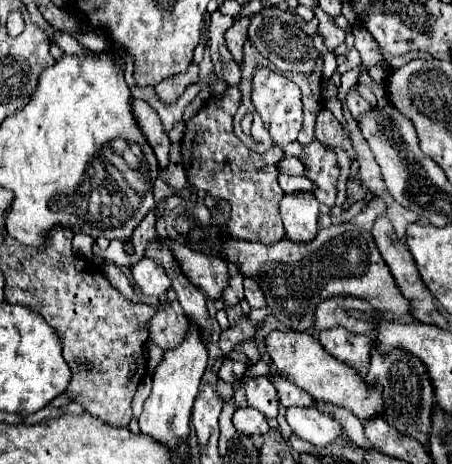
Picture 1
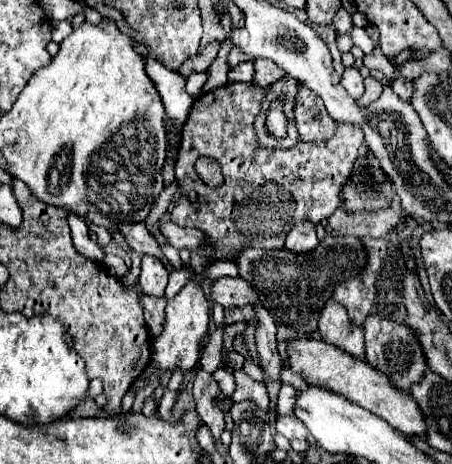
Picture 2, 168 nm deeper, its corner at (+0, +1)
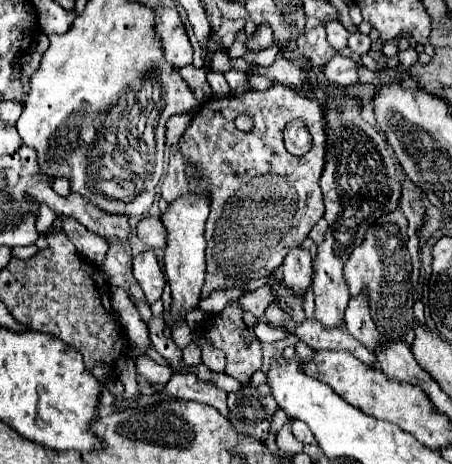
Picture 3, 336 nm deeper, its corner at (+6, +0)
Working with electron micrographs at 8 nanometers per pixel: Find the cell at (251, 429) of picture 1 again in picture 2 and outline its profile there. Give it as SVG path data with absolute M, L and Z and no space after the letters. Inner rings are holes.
M281 415L281 417L277 417L275 427L287 439L307 439L307 435L309 435L307 427L295 415Z

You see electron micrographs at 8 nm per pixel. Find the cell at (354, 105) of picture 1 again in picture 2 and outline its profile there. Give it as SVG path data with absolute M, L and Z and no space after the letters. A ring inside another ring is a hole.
M345 67L341 75L341 85L347 89L347 93L353 99L359 99L363 95L363 77L357 67Z

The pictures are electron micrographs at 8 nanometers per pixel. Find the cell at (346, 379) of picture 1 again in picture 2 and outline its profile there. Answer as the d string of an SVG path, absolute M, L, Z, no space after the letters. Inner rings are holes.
M323 339L291 341L287 347L287 355L291 369L297 375L301 375L309 385L325 387L331 389L333 393L347 397L349 401L361 405L363 409L369 409L375 415L383 417L389 425L393 425L397 431L405 435L423 437L423 433L427 431L427 425L423 425L423 415L419 413L419 405L415 405L415 399L409 393L399 393L399 389L395 389L391 381L387 381L385 373L377 371L373 365L367 365L363 359L351 357L343 349L325 343Z

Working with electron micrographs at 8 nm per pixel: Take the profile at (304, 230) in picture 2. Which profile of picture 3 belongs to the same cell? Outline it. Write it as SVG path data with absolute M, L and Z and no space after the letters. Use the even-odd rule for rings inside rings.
M301 246L291 248L281 264L281 270L285 284L293 288L297 294L303 294L311 282L311 272L313 272L311 252Z

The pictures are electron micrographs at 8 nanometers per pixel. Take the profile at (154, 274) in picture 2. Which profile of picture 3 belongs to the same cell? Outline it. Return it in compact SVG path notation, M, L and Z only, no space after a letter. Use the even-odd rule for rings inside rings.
M153 250L141 252L133 258L133 276L141 284L149 304L161 298L161 292L165 286L165 276L161 272L159 260Z

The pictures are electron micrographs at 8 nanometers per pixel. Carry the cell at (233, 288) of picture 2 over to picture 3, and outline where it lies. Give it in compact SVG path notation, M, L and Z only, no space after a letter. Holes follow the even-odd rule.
M263 286L263 288L257 288L257 290L253 290L253 292L245 292L245 294L237 300L237 304L239 304L241 308L253 312L257 318L263 318L265 308L271 304L271 300L273 300L271 290Z

